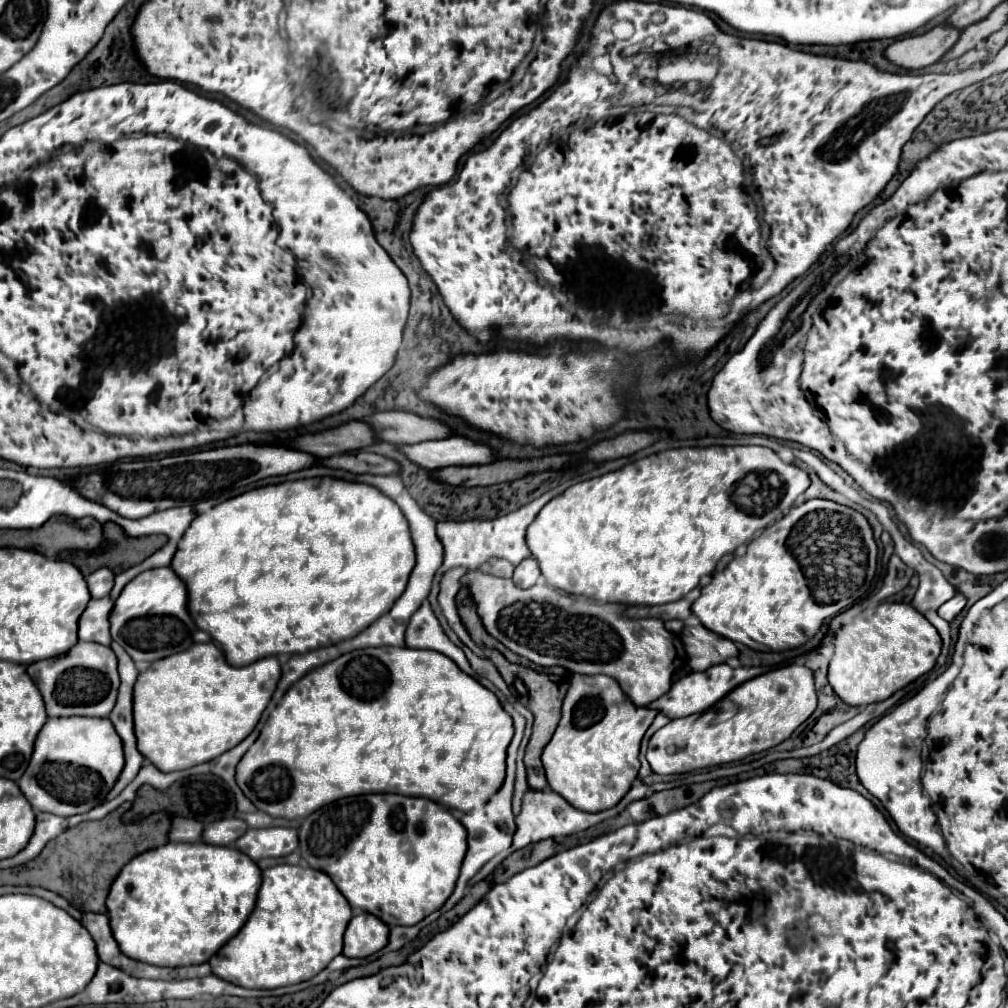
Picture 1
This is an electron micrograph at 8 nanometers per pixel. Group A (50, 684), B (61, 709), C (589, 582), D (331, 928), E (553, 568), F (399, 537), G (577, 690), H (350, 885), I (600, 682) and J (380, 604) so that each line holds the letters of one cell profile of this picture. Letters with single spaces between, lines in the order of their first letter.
A B
C E
D
F J
G I
H

